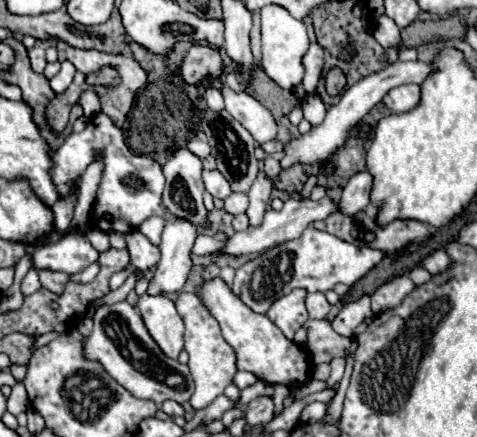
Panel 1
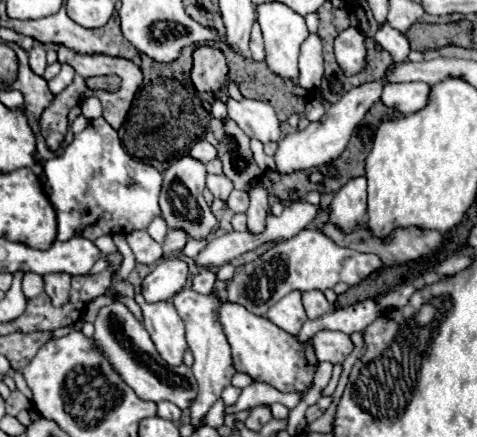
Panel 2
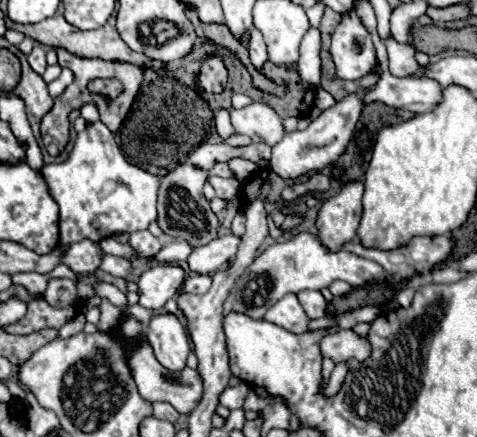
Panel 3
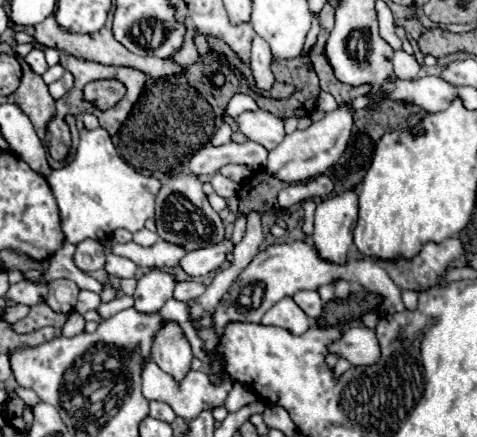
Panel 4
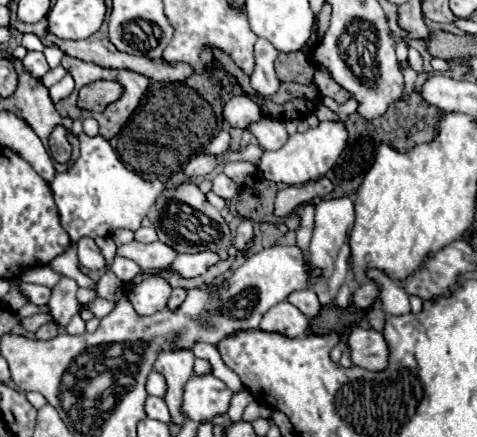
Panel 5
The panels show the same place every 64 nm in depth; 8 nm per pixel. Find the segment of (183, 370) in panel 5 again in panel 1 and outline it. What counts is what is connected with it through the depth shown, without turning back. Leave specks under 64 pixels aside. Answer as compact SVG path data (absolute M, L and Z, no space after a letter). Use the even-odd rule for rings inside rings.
M144 294L138 300L138 312L150 336L156 340L162 352L170 358L178 358L180 350L184 348L184 342L182 342L184 324L176 312L174 302L166 294L160 294L160 296Z

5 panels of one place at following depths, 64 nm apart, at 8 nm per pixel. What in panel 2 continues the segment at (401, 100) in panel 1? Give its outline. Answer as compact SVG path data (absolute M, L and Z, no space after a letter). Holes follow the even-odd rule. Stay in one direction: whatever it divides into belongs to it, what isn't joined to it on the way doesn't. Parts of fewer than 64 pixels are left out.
M408 82L408 84L388 84L382 94L382 102L402 114L418 112L428 102L430 86L424 82Z

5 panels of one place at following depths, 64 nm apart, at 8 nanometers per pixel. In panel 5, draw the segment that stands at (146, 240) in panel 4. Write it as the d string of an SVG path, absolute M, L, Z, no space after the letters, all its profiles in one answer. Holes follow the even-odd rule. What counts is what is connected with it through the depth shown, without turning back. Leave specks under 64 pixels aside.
M138 228L138 230L134 232L134 238L136 238L138 242L144 242L144 244L150 244L150 242L156 242L156 240L158 240L154 228Z

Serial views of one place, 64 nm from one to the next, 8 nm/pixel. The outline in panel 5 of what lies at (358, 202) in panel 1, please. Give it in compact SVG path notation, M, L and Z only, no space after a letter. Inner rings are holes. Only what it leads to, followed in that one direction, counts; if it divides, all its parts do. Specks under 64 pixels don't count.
M350 196L322 200L316 206L316 224L314 224L314 236L312 236L312 244L308 250L308 258L310 258L312 268L322 268L324 272L324 276L320 280L314 280L312 284L312 290L318 294L320 304L332 304L338 288L346 280L348 262L350 262L348 236L350 236L352 224L354 224L354 202Z

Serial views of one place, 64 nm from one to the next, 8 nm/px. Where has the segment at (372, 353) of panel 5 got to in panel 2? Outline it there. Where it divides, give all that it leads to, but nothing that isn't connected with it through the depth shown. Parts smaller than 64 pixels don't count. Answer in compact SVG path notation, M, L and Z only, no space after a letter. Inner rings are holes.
M318 330L312 336L312 346L318 362L344 362L344 358L352 352L350 336L332 330Z

